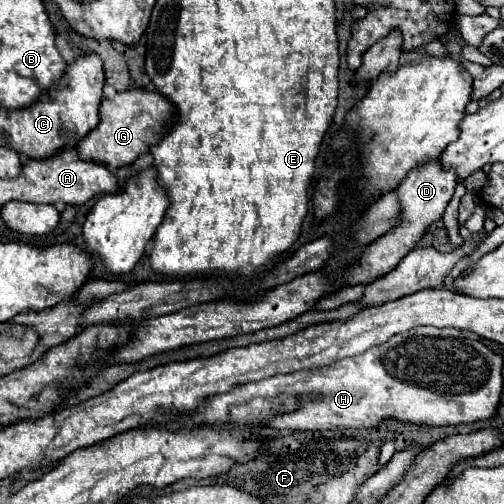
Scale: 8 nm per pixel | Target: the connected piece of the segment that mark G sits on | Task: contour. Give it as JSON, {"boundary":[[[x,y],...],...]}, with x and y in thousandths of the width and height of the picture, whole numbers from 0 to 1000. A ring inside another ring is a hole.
{"boundary":[[[246,179],[218,198],[198,206],[198,246],[159,278],[151,290],[163,317],[183,317],[214,337],[234,337],[242,329],[262,329],[278,306],[290,306],[298,290],[325,274],[329,250],[345,238],[341,206],[313,183],[294,179]]]}

